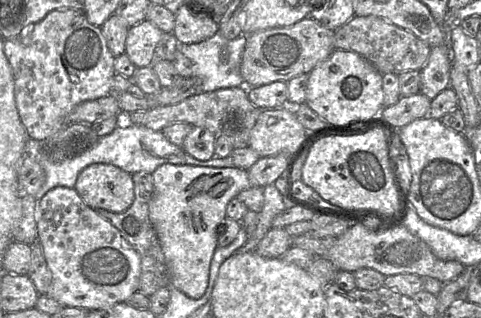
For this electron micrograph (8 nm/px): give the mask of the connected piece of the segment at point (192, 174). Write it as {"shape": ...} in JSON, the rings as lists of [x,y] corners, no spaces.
{"shape":[[[165,163],[152,173],[152,177],[154,191],[150,200],[149,217],[165,257],[170,277],[169,287],[178,289],[192,299],[199,299],[208,286],[210,264],[218,247],[220,226],[226,217],[227,204],[241,191],[252,187],[248,172],[236,167],[215,168]]]}

